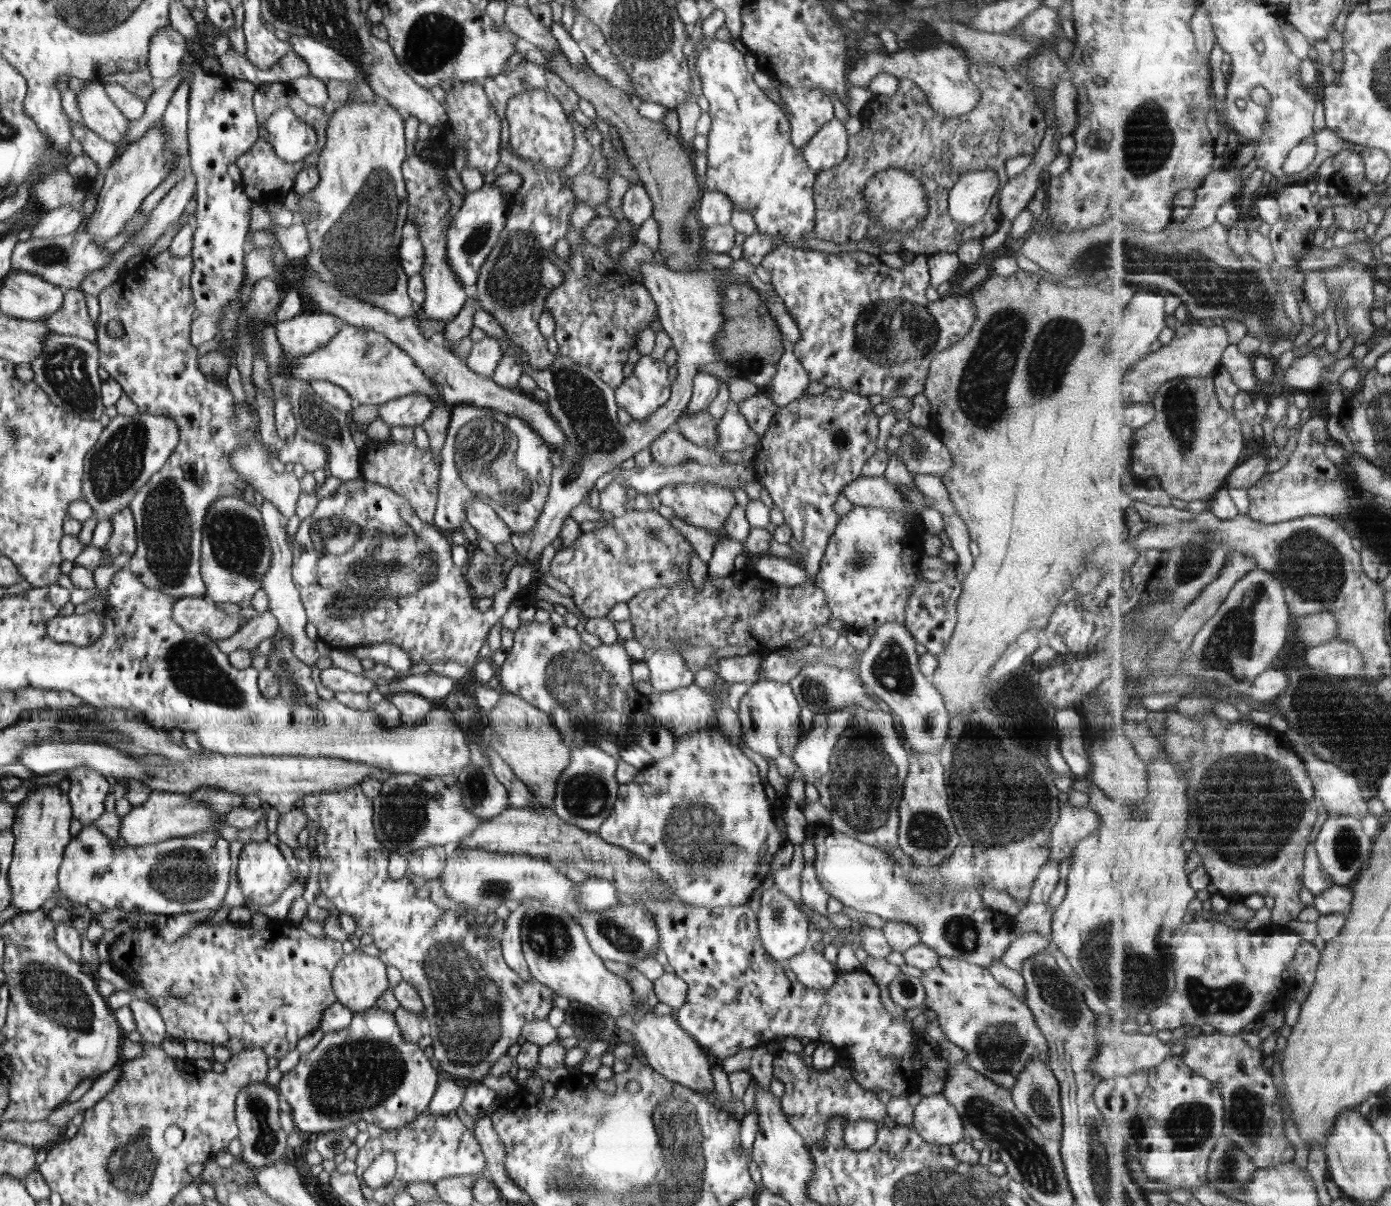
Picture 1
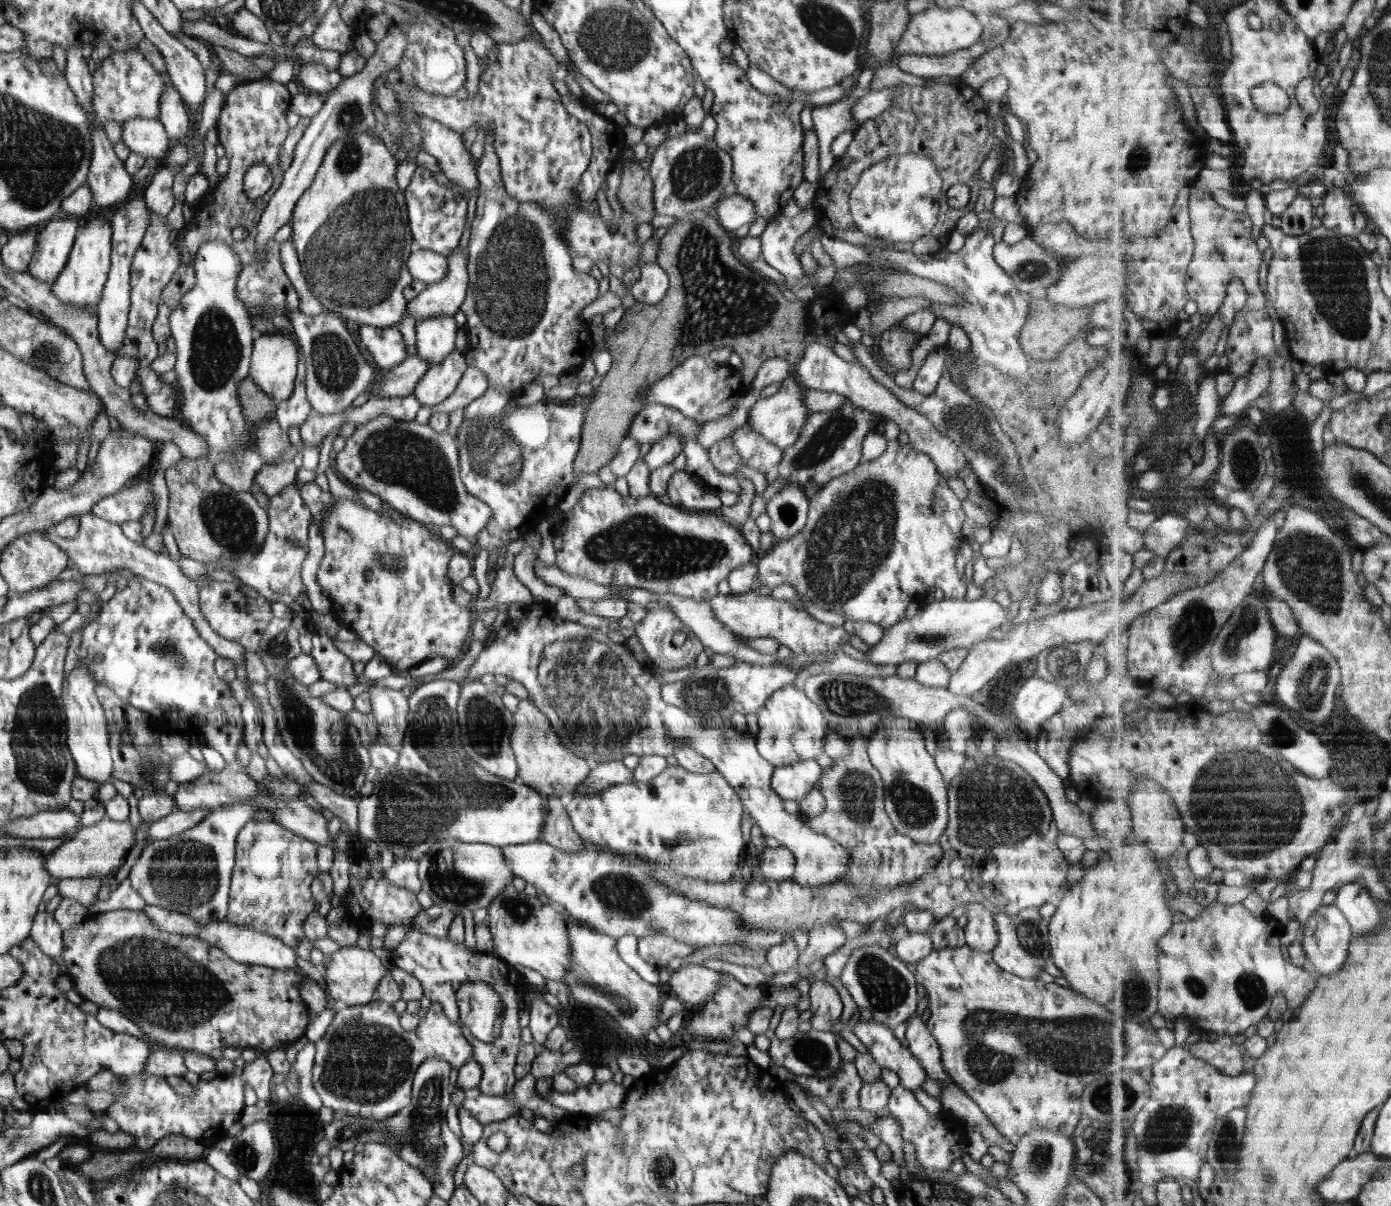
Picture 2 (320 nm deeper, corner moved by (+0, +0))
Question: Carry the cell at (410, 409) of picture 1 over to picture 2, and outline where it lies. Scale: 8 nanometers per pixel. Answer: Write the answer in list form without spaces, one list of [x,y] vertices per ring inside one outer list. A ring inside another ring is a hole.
[[[458,350],[452,351],[440,364],[430,366],[414,389],[413,395],[418,398],[420,406],[433,409],[442,404],[454,393],[467,368],[466,357]]]

